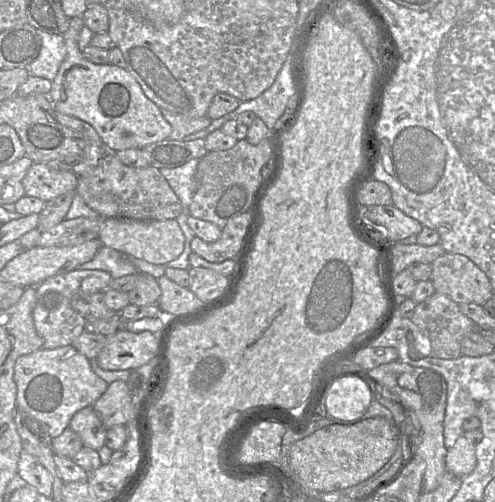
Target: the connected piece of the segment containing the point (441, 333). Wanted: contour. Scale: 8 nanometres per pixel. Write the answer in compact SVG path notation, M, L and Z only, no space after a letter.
M439 292L417 303L409 319L429 338L432 355L440 359L462 356L461 340L476 330L476 324L460 311L459 304Z

